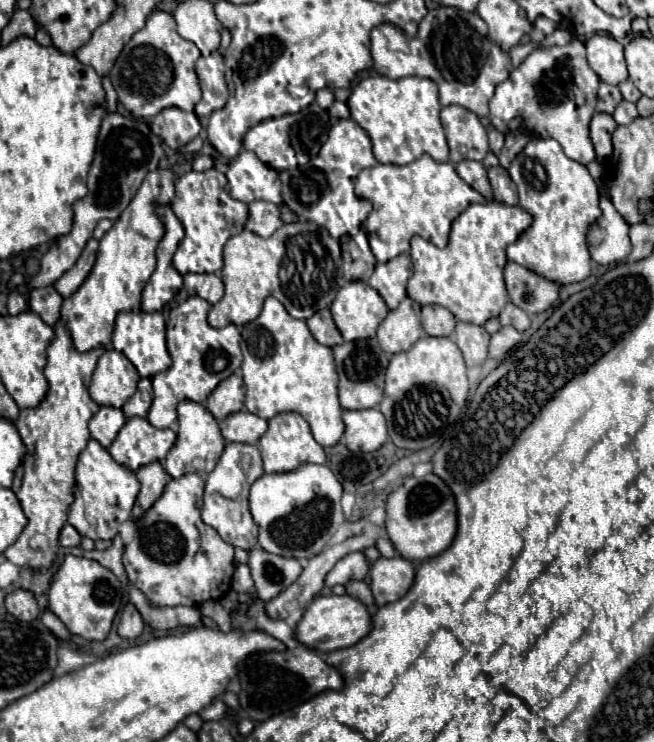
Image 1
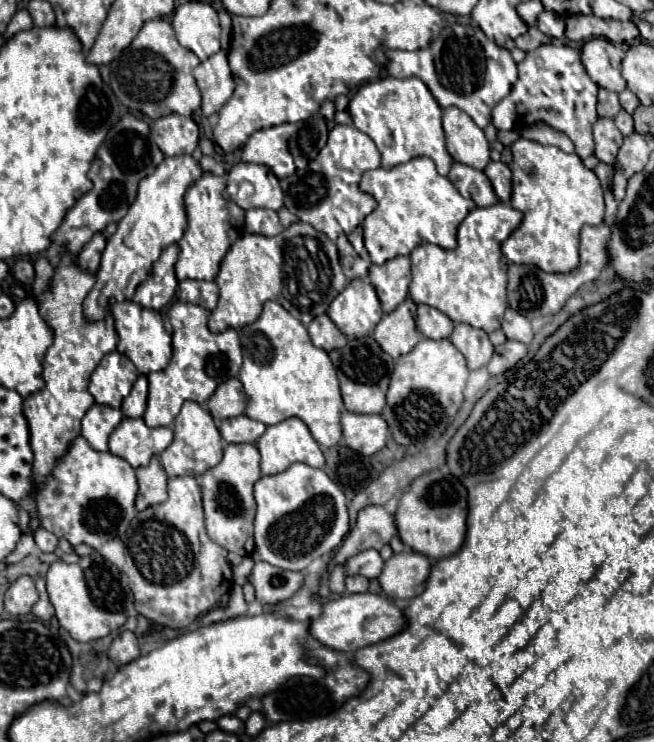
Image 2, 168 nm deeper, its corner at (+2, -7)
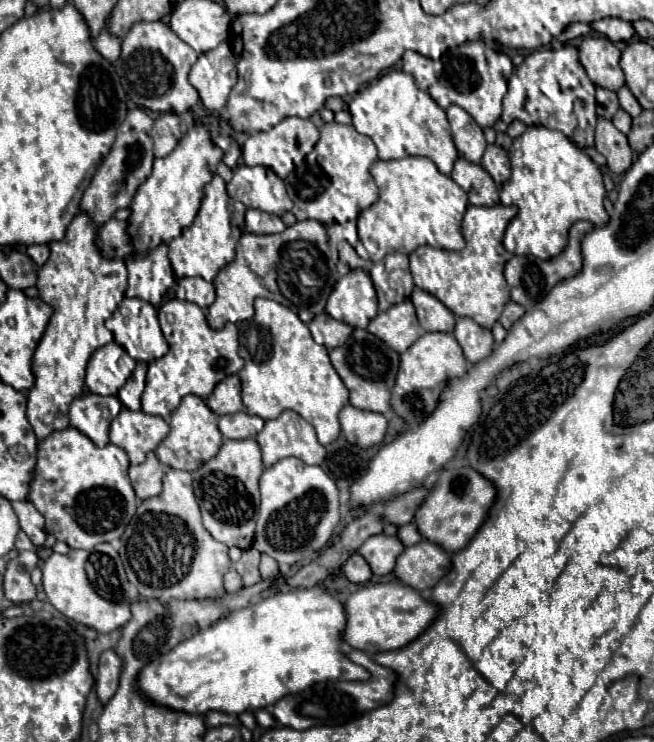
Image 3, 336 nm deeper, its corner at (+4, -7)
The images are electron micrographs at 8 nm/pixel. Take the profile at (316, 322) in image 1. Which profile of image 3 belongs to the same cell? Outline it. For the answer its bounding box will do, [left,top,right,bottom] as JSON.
[309,312,353,350]

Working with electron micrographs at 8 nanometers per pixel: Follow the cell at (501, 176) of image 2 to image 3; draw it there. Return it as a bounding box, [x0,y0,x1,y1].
[481,144,511,186]

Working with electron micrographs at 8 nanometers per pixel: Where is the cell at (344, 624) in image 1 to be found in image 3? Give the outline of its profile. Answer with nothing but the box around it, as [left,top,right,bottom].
[343,582,437,654]

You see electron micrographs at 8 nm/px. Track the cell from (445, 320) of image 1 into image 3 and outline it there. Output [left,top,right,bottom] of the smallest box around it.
[411,288,455,332]

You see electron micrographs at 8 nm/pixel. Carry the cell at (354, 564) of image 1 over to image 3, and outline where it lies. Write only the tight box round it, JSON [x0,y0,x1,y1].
[359,534,405,574]

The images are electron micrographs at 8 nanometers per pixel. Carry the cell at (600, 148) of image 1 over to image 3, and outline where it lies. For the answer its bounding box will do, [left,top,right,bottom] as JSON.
[595,118,633,174]

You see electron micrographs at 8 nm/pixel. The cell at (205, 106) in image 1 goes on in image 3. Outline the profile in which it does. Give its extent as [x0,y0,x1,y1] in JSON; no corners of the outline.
[189,42,237,110]

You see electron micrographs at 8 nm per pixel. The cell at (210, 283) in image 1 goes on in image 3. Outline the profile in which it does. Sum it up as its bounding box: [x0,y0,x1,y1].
[177,278,215,310]

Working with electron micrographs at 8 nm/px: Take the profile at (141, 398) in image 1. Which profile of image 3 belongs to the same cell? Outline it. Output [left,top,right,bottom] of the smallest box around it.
[119,362,147,410]

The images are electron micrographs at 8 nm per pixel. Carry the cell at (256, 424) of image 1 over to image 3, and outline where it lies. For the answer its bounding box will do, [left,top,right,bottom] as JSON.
[219,412,265,440]

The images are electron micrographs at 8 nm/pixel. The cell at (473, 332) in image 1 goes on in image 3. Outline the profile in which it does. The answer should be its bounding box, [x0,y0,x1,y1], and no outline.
[455,318,493,364]

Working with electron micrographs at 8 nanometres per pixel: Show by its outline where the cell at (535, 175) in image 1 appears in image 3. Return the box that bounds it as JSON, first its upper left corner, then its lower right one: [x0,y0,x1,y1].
[501,126,609,258]

